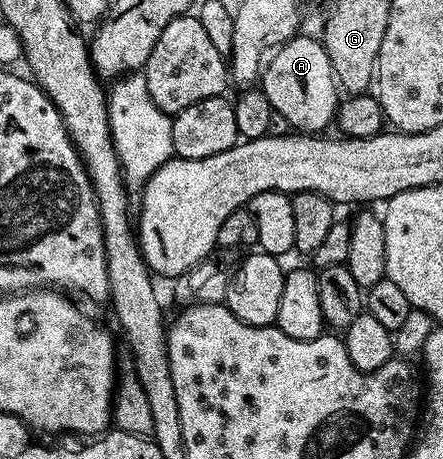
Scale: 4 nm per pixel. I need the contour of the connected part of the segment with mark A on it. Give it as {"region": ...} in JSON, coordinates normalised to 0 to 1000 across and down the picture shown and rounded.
{"region":[[[668,76],[643,96],[630,100],[609,118],[598,148],[589,161],[589,192],[594,205],[623,246],[643,251],[650,275],[677,290],[720,294],[731,288],[738,270],[754,266],[761,255],[761,231],[770,218],[767,196],[761,192],[756,157],[743,137],[743,120],[734,111],[727,87]]]}

